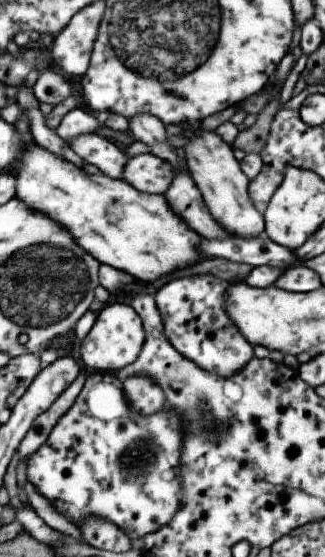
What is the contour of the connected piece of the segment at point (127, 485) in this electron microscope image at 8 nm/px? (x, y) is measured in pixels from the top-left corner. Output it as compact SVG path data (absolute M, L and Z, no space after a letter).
M90 372L73 406L59 418L37 452L29 456L26 478L29 485L33 485L60 515L75 526L78 527L85 518L99 516L119 526L119 530L133 540L157 532L181 508L183 492L177 472L183 440L181 426L177 426L177 414L169 412L169 406L164 405L159 412L147 418L143 414L135 414L123 394L123 383L115 372Z

